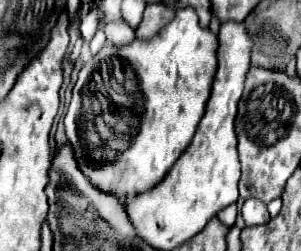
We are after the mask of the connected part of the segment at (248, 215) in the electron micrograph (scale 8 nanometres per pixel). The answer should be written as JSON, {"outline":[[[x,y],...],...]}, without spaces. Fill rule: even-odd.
{"outline":[[[248,198],[242,206],[242,218],[244,218],[246,226],[256,226],[256,224],[266,224],[270,220],[270,214],[268,214],[268,208],[264,202]]]}

